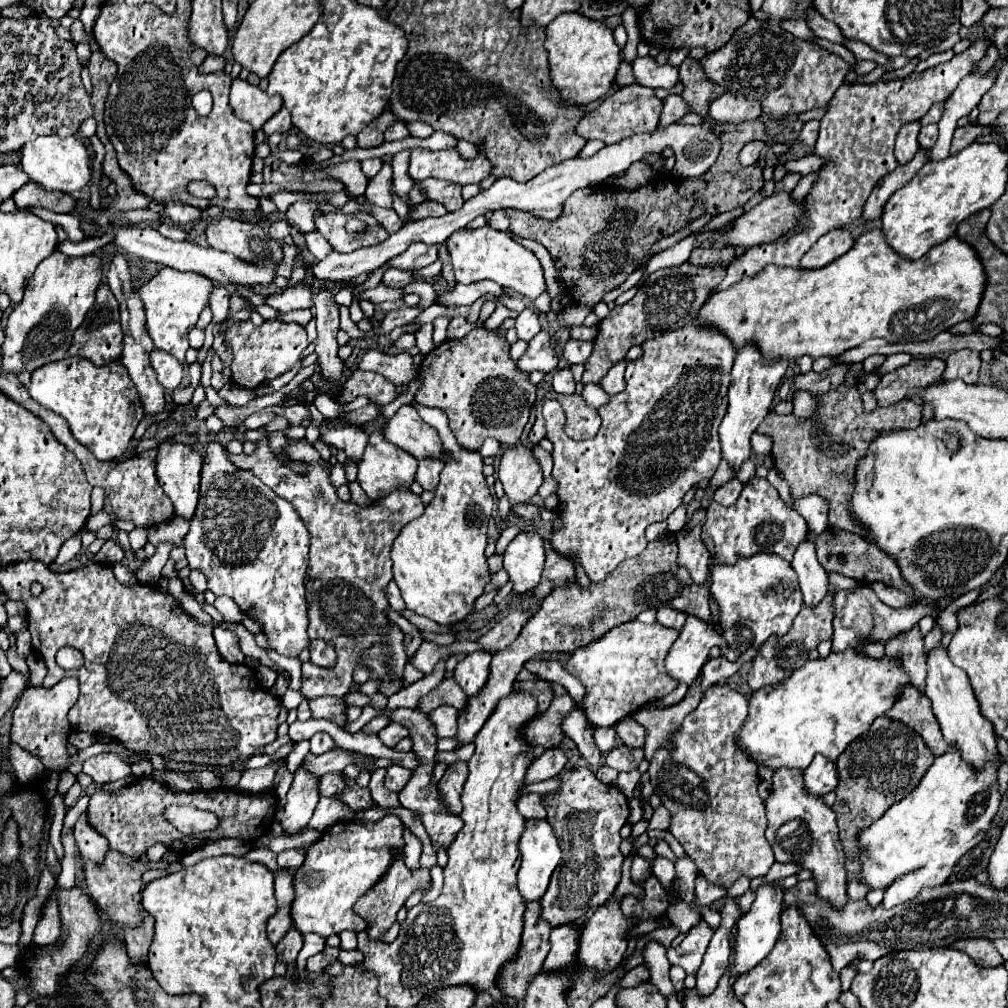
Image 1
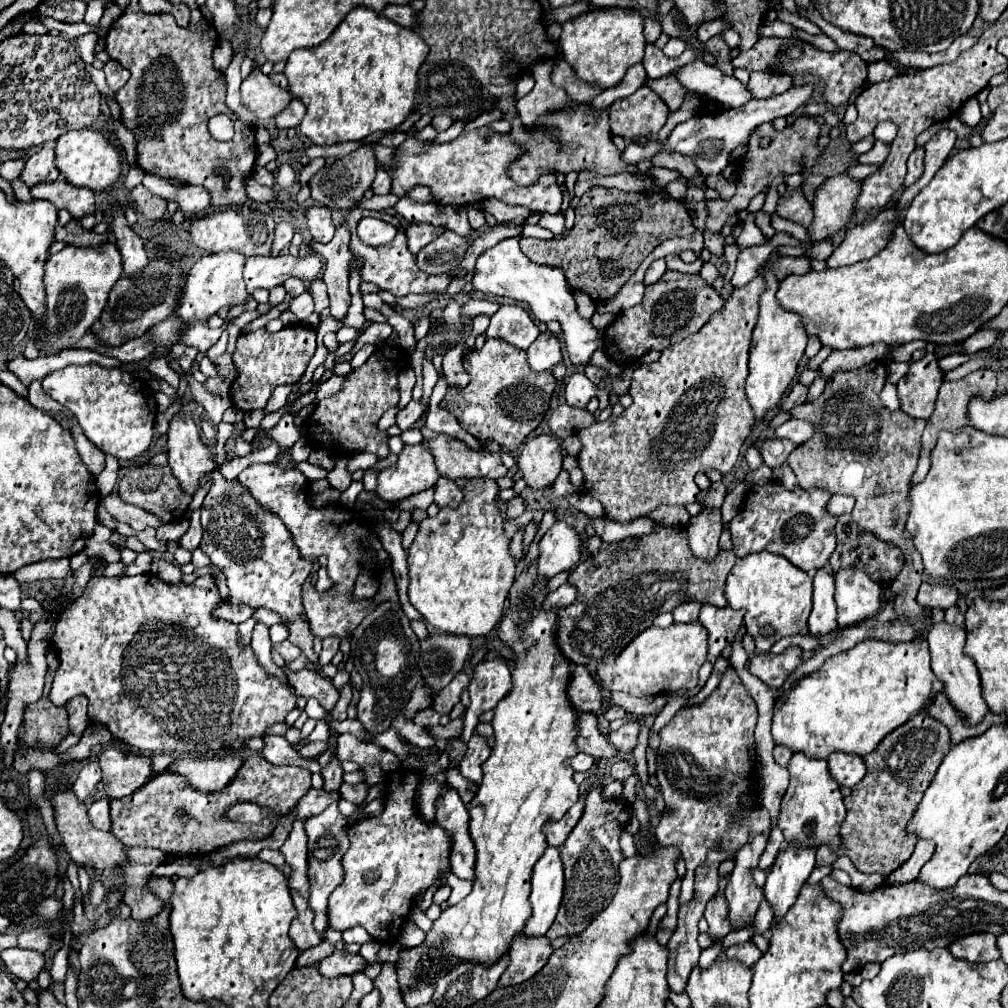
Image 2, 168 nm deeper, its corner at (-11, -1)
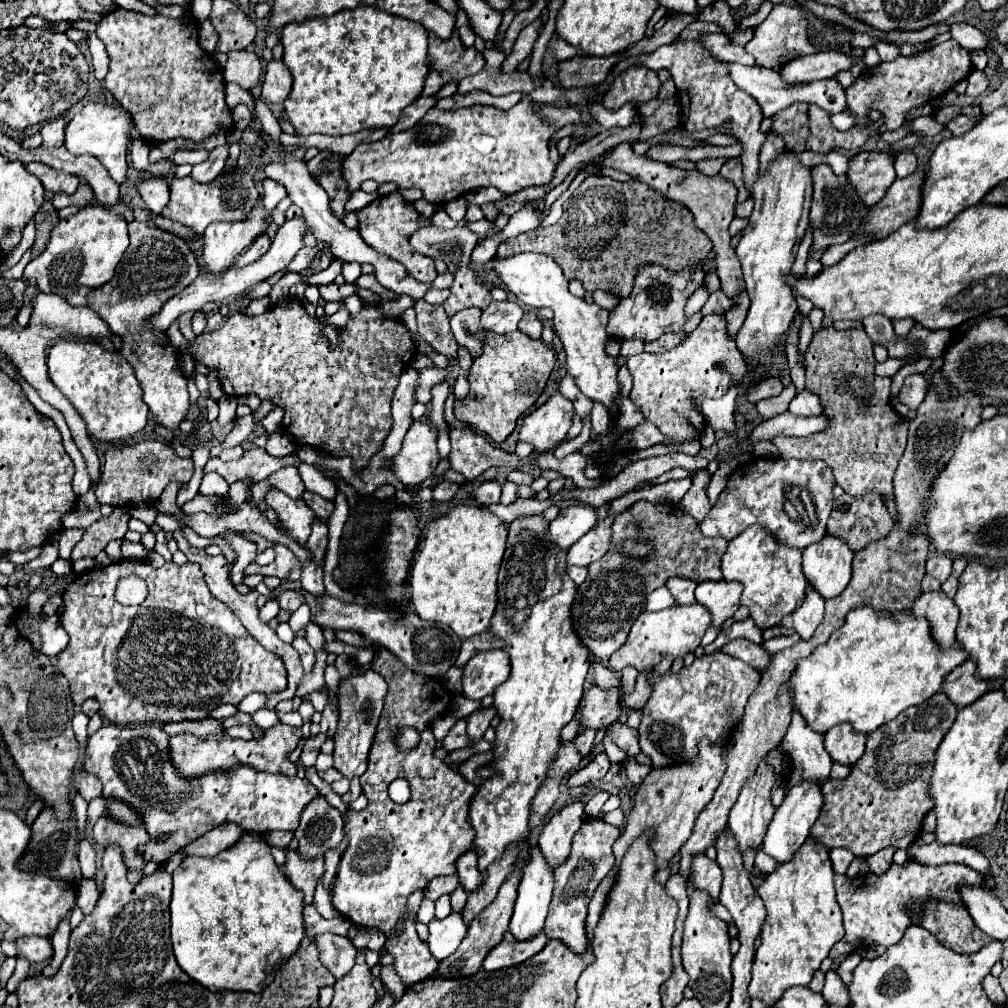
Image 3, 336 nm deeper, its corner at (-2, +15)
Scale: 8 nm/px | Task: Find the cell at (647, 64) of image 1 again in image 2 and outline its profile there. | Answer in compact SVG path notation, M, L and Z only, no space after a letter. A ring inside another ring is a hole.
M701 56L673 74L689 92L707 94L729 108L739 108L753 98L747 84L741 84L735 76L725 76L719 68L703 64Z

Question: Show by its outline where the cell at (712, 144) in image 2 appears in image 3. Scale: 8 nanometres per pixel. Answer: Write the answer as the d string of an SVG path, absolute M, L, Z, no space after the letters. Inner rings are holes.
M854 48L852 58L842 52L816 52L798 56L780 68L780 76L786 84L808 84L822 78L834 78L838 72L848 70L854 58L862 58L862 52L862 48Z

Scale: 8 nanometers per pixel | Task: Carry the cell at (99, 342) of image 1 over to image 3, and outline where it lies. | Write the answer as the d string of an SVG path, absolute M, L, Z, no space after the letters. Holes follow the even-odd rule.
M132 220L128 224L128 232L130 232L130 246L124 252L122 260L118 262L112 280L92 290L78 288L68 298L68 302L90 306L110 326L110 330L120 336L122 339L120 353L134 368L140 386L144 390L144 402L148 404L150 412L170 432L178 432L180 422L186 418L190 408L186 378L178 366L180 354L176 354L174 348L166 348L168 338L164 334L144 332L142 336L140 322L146 316L158 312L160 306L166 300L170 300L170 296L182 292L182 288L186 288L190 282L196 280L198 262L182 238L162 228L154 228L148 222Z

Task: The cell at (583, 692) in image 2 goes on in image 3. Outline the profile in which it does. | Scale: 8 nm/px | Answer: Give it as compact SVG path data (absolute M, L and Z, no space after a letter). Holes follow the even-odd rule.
M592 660L592 668L594 668L594 684L602 690L608 690L610 686L620 686L620 674L608 670L604 664Z

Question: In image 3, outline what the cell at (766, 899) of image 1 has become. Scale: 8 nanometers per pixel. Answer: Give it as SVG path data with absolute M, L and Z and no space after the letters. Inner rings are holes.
M804 782L804 784L796 784L786 800L776 808L776 814L768 826L768 832L764 836L764 842L762 842L762 850L772 856L778 864L782 862L788 862L792 860L792 856L796 854L796 850L806 842L808 838L808 832L812 828L812 824L816 822L820 810L822 810L822 792L820 792L820 786L818 784L810 784L810 782Z

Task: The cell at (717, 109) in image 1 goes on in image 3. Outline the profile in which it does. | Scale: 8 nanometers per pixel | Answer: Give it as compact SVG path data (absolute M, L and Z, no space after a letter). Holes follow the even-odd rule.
M778 4L772 8L768 18L756 28L754 38L744 46L750 56L754 56L756 66L762 68L780 68L786 58L796 58L796 56L806 56L812 52L818 52L820 48L810 44L806 38L806 16L804 10L798 6L788 6L788 4Z

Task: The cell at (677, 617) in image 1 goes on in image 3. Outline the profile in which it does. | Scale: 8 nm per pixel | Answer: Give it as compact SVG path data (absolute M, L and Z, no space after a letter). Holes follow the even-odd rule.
M670 578L670 580L666 582L666 588L668 588L670 594L674 596L676 604L692 604L692 602L694 602L694 588L696 588L696 582L694 582L694 580Z

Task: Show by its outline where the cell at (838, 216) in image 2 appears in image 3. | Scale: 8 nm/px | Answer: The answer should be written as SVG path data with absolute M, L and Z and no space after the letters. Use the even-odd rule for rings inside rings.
M858 152L848 162L846 178L866 206L874 206L894 182L894 156L888 152Z

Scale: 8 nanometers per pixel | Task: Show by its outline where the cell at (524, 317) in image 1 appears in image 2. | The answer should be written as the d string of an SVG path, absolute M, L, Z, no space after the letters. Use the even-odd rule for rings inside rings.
M501 306L487 328L487 338L499 338L515 348L527 350L539 336L539 328L533 318L519 306Z

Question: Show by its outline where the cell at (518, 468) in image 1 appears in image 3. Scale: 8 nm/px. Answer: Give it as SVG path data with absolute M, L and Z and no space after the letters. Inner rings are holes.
M556 392L548 402L522 420L518 440L532 444L534 454L550 452L560 442L564 442L566 432L572 426L572 416L572 402Z

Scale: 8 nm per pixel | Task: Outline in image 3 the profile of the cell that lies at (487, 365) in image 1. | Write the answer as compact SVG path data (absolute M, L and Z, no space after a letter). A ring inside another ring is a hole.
M516 330L506 336L486 332L482 352L474 358L470 370L468 396L454 402L454 414L458 420L468 422L478 434L488 436L496 444L504 442L520 418L542 394L550 372L556 364L556 352L544 346L542 340L532 340L524 332Z

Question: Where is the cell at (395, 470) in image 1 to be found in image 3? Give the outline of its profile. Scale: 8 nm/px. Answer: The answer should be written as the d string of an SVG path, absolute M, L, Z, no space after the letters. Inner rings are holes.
M414 422L404 436L402 450L390 460L390 468L394 476L404 484L420 484L438 464L438 448L436 448L436 430L424 422Z

